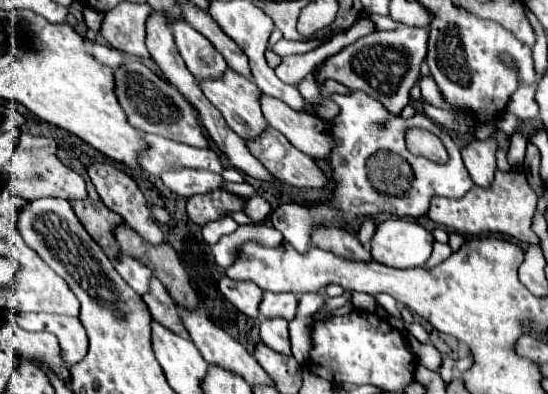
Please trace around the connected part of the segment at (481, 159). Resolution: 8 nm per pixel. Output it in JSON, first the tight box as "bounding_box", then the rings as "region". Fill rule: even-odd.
{"bounding_box":[461,140,497,188],"region":[[[475,140],[469,142],[465,148],[461,148],[463,162],[473,178],[473,182],[481,188],[489,188],[495,178],[495,152],[497,144],[493,140]]]}

